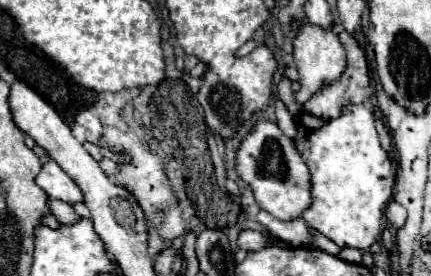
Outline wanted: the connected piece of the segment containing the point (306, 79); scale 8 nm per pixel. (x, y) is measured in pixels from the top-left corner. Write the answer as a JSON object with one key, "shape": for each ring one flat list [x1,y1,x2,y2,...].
{"shape":[[306,23,302,29,296,31,294,61,296,61,296,69,300,73,300,85,302,85,300,91,294,93,298,103,306,103,316,91,338,81,346,69,346,53,344,53,344,47,342,47,338,35,332,29,320,29,310,23]]}

